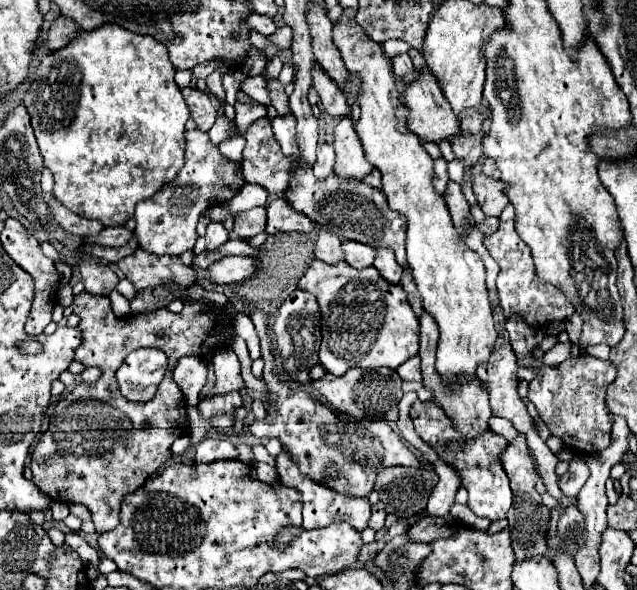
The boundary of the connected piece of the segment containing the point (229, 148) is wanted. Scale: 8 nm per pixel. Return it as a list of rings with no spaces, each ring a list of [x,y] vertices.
[[[237,134],[234,137],[228,138],[218,146],[220,152],[224,156],[228,156],[230,160],[236,163],[242,162],[242,152],[246,145],[246,140],[243,136]]]

